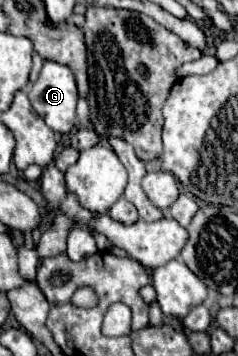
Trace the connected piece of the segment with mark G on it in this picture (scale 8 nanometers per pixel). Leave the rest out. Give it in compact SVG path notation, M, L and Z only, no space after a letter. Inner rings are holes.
M45 61L39 79L29 91L33 109L57 133L69 133L75 125L77 85L71 69L55 61Z

